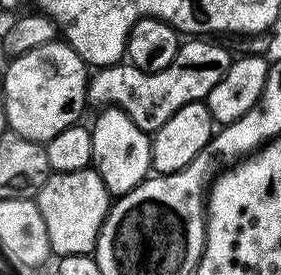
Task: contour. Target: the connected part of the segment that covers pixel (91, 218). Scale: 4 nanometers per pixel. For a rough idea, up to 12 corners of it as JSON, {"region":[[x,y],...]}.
{"region":[[96,170],[50,173],[35,201],[54,255],[93,254],[111,205]]}

